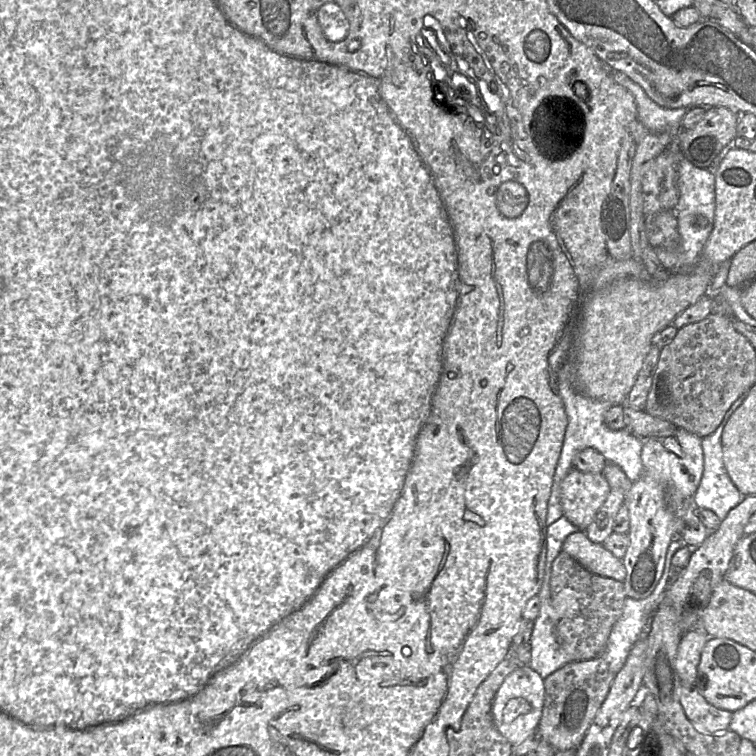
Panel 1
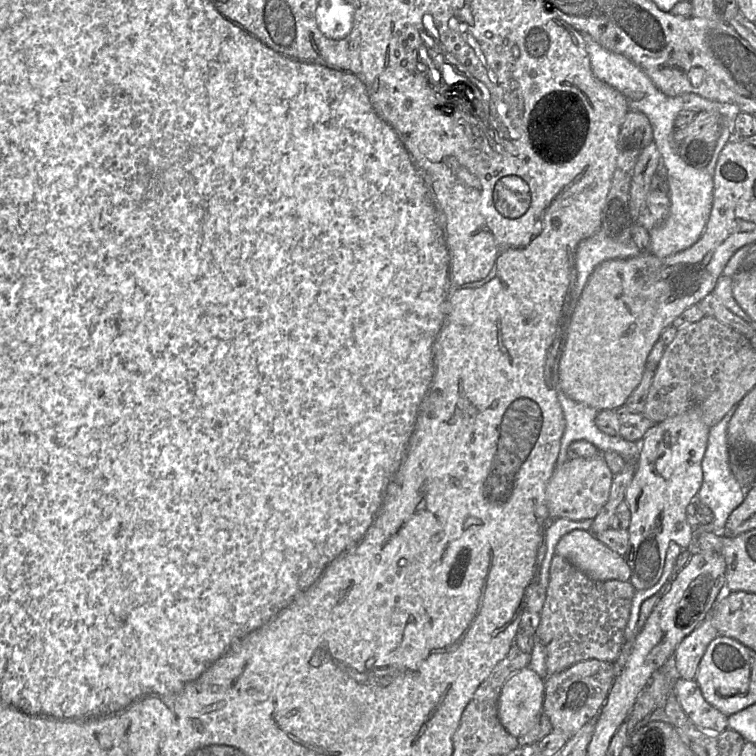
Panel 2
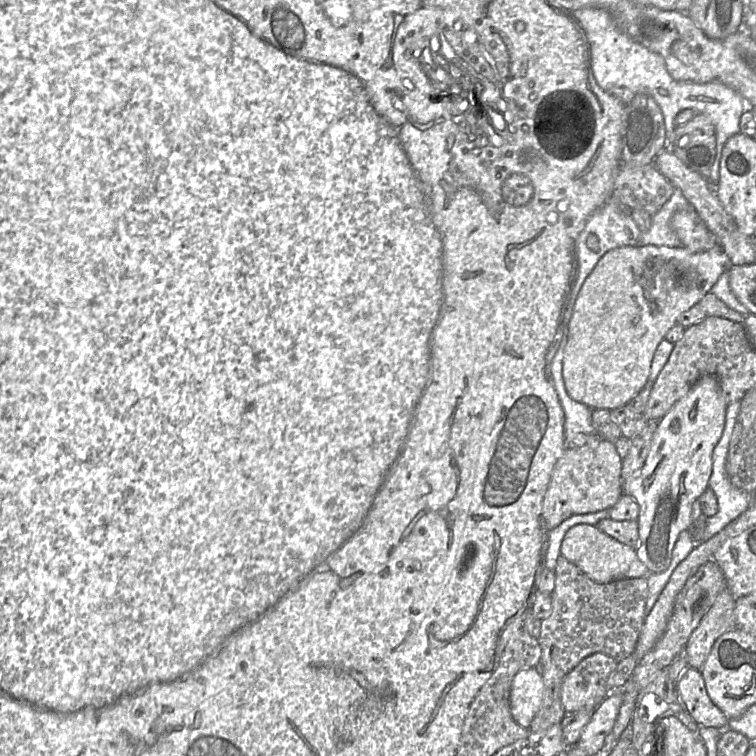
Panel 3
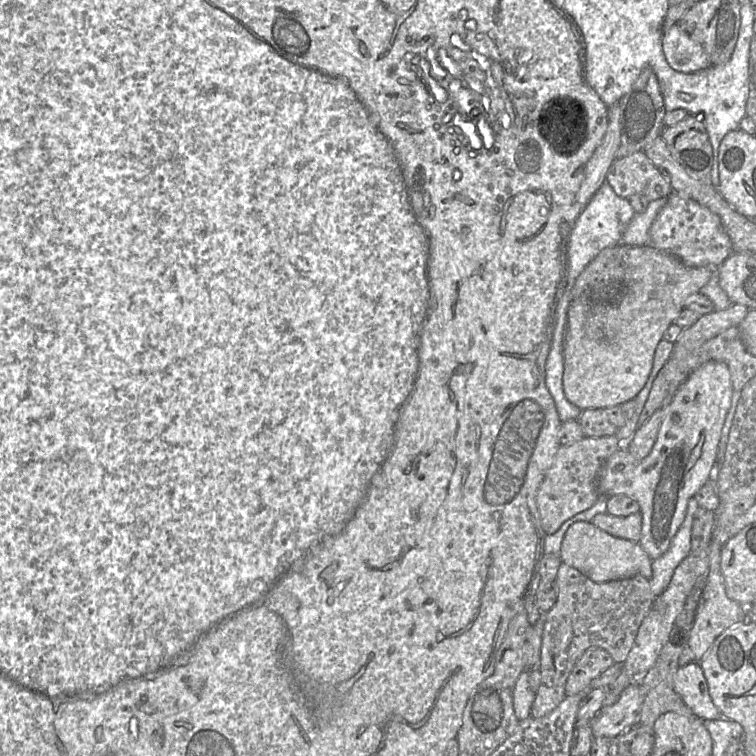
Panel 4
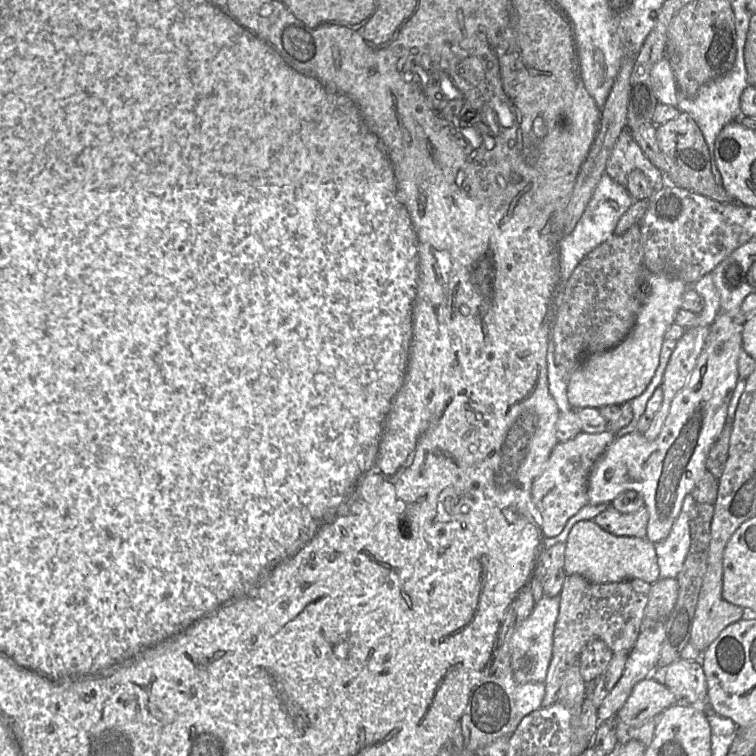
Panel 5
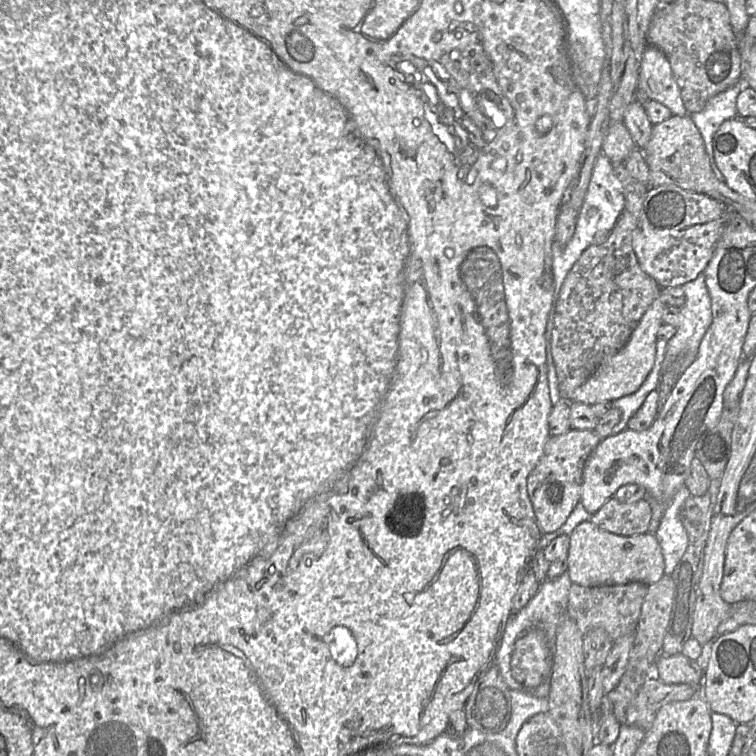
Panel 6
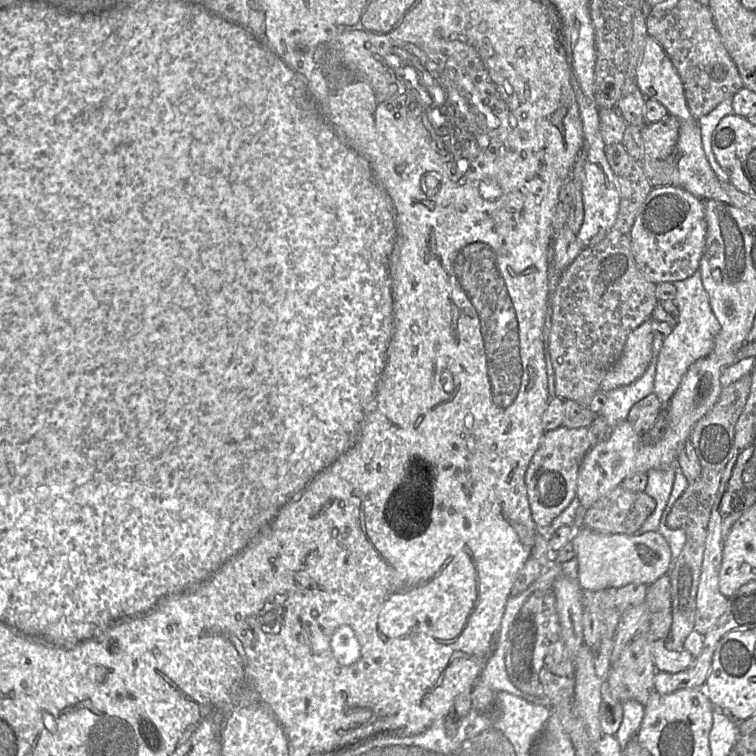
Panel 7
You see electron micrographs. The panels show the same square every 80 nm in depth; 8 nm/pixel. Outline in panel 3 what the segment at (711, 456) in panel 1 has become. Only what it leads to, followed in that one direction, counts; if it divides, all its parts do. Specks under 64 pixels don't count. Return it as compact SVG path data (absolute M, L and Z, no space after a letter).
M740 401L728 404L723 433L713 450L712 473L708 488L717 498L718 511L714 516L707 518L702 532L702 542L720 532L752 504L752 494L735 487L730 482L726 471L729 444L739 412Z

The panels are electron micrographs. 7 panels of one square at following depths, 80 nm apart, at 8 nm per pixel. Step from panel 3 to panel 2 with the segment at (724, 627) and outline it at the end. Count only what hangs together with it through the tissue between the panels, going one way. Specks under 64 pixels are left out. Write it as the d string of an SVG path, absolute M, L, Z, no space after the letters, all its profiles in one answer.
M709 617L682 640L673 656L680 678L695 680L700 661L717 636L719 633Z

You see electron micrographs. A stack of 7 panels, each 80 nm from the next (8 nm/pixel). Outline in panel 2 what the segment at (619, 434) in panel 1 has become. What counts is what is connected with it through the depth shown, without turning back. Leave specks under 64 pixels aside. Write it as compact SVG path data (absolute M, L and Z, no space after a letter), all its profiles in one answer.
M563 345L560 348L560 351L555 359L552 372L552 386L555 388L559 402L562 406L566 427L561 441L560 453L557 459L557 465L562 465L568 460L568 447L570 444L577 440L586 440L592 443L601 453L604 452L616 452L618 453L626 463L636 463L639 454L640 444L637 442L630 442L622 438L620 435L610 436L603 431L601 431L596 425L595 418L598 411L589 406L583 405L573 399L571 399L561 388L560 379L559 379L559 368L560 361L563 354Z

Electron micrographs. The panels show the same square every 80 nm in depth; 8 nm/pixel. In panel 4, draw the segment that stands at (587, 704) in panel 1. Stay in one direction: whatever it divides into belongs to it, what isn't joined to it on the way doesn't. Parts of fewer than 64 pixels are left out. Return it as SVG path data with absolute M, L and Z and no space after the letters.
M592 647L578 659L565 685L566 696L579 694L590 688L591 682L609 669L614 660L604 649Z

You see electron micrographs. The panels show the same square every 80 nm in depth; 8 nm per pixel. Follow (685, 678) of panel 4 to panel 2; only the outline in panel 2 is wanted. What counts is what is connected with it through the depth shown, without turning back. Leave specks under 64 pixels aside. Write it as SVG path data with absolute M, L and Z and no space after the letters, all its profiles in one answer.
M678 678L674 692L690 721L704 733L719 734L728 729L728 716L704 699L696 680Z

